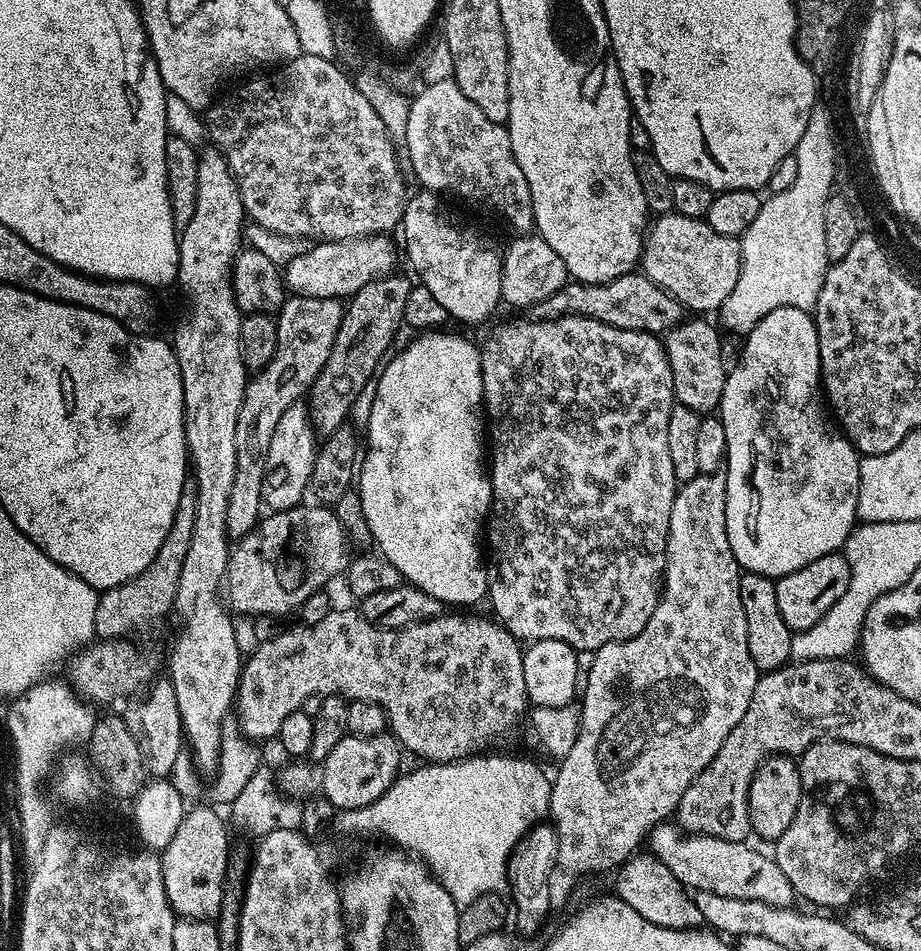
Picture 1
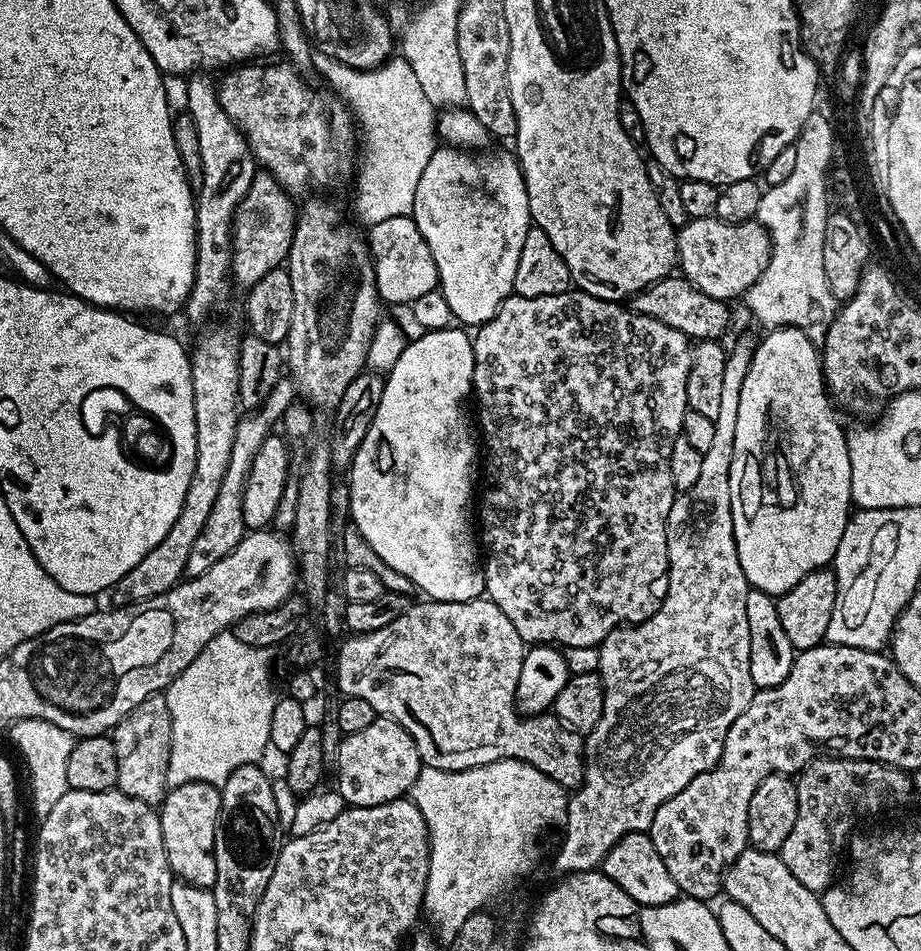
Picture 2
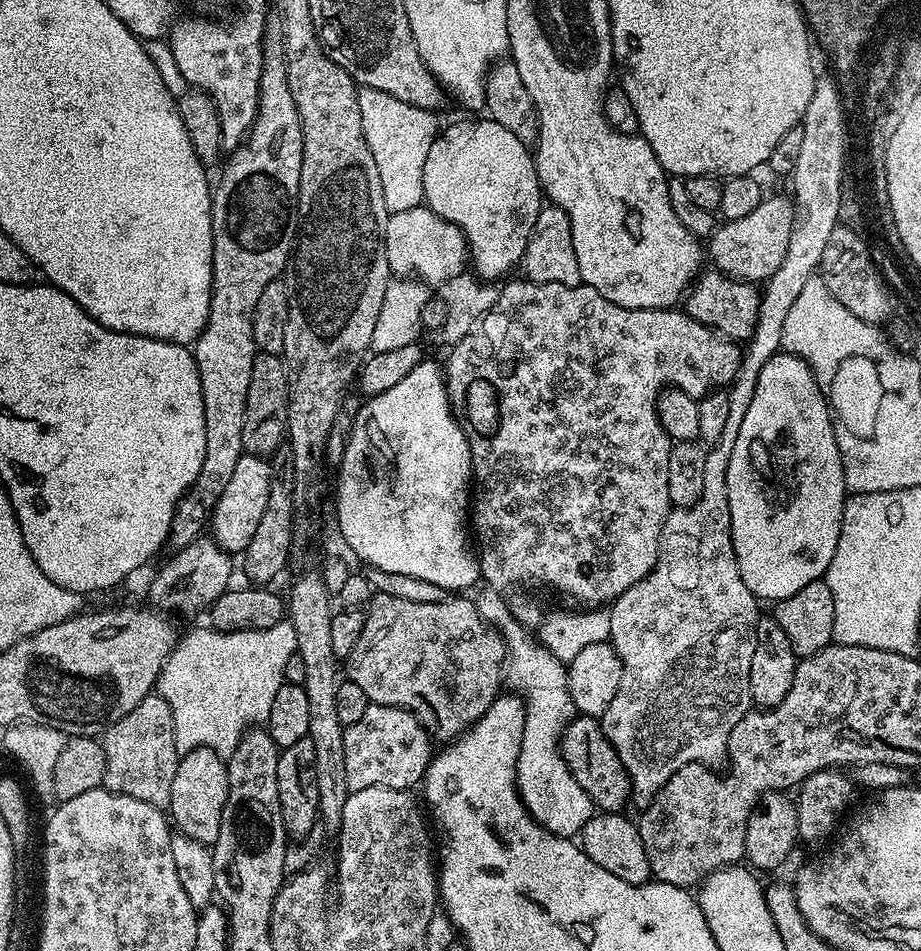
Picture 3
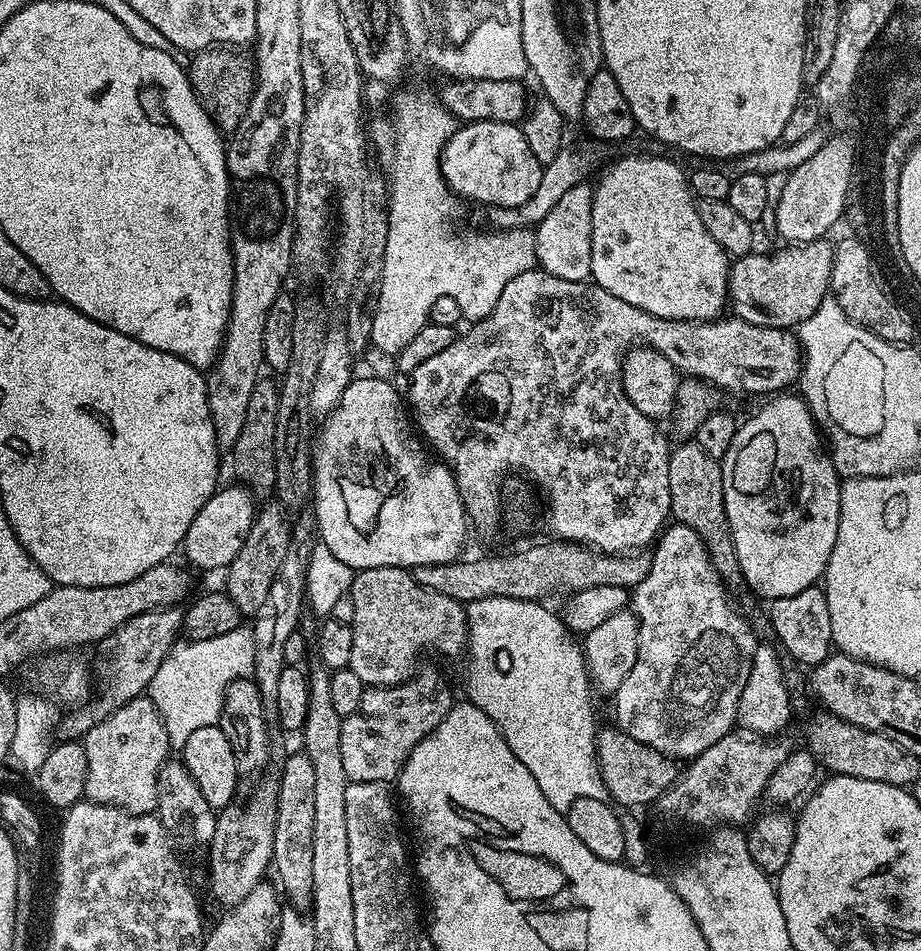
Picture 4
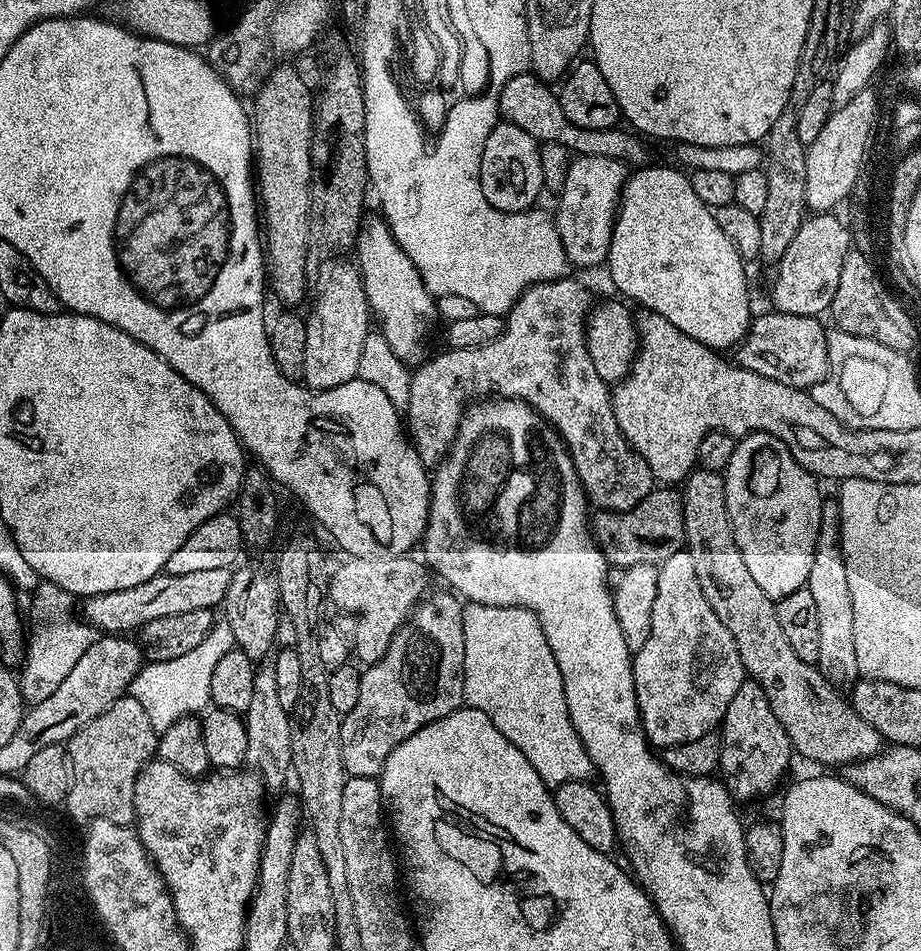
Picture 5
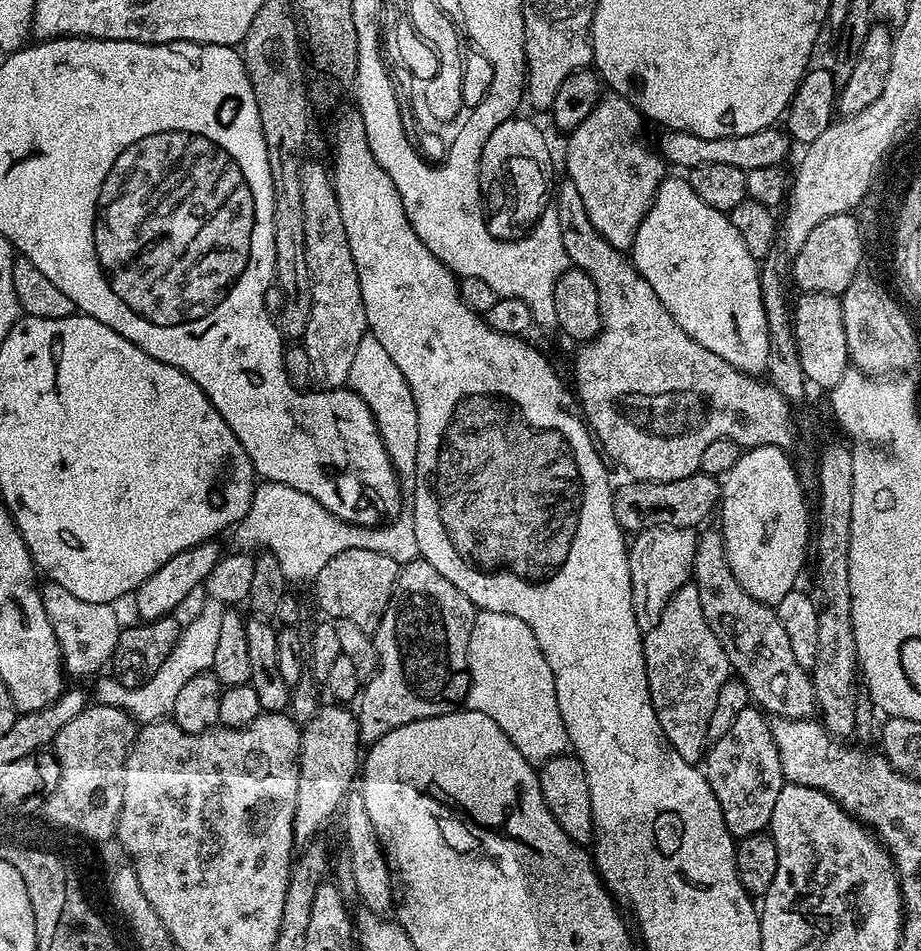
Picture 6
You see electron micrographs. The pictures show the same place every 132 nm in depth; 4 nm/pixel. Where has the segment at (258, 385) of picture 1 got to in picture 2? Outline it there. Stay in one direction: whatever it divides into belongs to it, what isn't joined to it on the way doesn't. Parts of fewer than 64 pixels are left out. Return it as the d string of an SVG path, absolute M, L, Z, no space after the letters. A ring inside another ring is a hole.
M282 378L260 407L241 415L238 426L234 430L230 466L226 466L226 475L222 477L218 498L210 509L209 516L206 517L202 531L198 533L198 538L194 541L194 546L190 550L190 558L186 558L186 573L189 577L210 570L214 562L226 558L226 554L230 554L238 546L238 542L242 542L242 538L246 535L242 518L242 494L246 490L246 478L250 474L250 462L254 462L254 457L262 447L262 442L266 442L266 438L273 435L274 429L281 423L283 412L297 399L297 396L296 385L291 379Z

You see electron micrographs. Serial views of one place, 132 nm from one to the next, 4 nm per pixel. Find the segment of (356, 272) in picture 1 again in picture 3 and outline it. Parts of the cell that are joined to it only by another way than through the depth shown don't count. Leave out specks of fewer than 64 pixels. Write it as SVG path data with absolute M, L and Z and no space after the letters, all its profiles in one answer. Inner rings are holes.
M421 204L409 210L396 211L389 215L384 228L384 249L393 275L410 278L415 275L423 283L446 284L457 279L470 258L464 232L434 214L427 205Z

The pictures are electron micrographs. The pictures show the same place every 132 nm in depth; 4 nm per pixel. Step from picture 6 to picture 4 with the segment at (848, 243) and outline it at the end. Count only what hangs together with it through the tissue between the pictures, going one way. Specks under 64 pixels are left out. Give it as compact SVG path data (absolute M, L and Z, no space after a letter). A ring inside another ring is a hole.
M821 238L809 244L788 244L780 246L772 257L766 253L753 250L746 256L735 257L731 261L728 270L728 303L731 311L739 319L750 322L754 326L766 326L767 328L795 329L818 306L826 299L829 299L832 287L832 249L831 243L827 244L827 239Z

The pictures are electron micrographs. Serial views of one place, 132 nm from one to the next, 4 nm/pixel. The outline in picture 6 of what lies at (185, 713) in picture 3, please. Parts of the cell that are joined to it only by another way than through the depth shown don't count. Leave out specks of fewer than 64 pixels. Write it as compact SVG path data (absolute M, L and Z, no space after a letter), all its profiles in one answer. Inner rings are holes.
M212 602L207 603L201 606L200 613L189 624L185 623L181 627L180 637L174 650L166 658L166 662L158 666L158 674L154 674L154 678L150 678L145 684L139 684L137 688L128 688L118 683L111 675L97 675L94 680L96 683L95 703L121 708L122 711L129 712L133 720L141 725L165 719L171 713L174 698L178 698L182 686L186 686L186 682L190 682L190 678L194 678L199 672L209 671L214 662L220 622L217 605Z

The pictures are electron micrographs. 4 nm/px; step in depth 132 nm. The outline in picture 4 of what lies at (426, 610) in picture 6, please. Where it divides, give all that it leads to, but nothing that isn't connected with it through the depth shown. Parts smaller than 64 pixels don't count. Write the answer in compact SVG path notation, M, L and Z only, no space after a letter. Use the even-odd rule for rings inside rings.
M421 667L415 676L392 688L365 687L358 710L342 719L342 766L348 781L353 784L395 781L414 746L446 718L453 703L452 688L436 668Z

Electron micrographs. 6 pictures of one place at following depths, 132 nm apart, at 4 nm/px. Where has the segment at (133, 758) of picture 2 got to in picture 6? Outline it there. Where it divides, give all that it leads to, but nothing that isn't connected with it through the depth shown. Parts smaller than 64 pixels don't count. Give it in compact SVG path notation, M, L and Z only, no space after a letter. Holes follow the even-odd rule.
M93 703L58 730L54 749L60 754L63 779L59 792L49 794L42 808L68 827L78 827L87 840L111 841L122 810L122 778L126 778L126 758L136 740L137 721L121 708Z

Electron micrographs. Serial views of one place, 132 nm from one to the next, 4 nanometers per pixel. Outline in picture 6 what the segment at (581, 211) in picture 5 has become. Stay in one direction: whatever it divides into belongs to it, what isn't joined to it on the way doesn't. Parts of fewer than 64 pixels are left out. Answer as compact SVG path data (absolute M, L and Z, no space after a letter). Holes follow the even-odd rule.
M609 91L601 95L594 110L586 118L586 122L571 129L568 140L568 153L564 160L568 163L567 179L574 182L578 190L578 198L582 198L582 206L586 206L586 214L590 214L590 222L594 222L594 230L610 242L610 246L621 250L631 249L634 234L638 234L638 226L642 226L642 218L650 210L656 197L658 186L666 179L666 165L659 151L648 149L644 141L646 121L631 99Z

